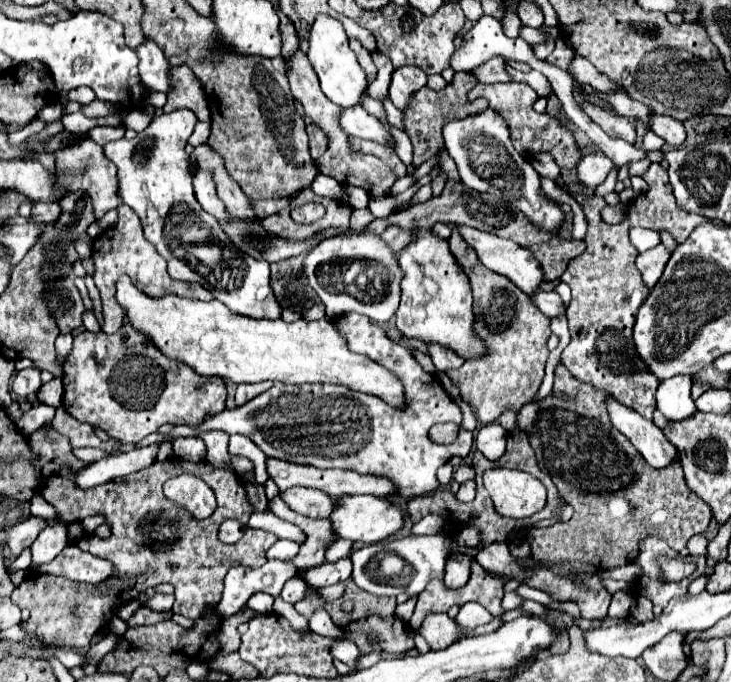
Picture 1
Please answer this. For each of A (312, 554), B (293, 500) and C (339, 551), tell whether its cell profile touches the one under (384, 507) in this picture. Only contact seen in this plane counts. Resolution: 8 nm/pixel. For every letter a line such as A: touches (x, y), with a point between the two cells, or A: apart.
A: touches (331, 526)
B: touches (333, 508)
C: touches (347, 539)

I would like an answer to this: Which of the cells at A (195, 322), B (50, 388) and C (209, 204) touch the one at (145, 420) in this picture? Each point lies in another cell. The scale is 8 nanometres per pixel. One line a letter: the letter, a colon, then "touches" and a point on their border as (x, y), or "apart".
A: touches (171, 358)
B: touches (63, 391)
C: apart

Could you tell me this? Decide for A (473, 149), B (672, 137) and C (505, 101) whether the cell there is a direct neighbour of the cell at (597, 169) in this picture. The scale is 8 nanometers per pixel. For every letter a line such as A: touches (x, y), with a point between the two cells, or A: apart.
A: apart
B: apart
C: touches (579, 160)

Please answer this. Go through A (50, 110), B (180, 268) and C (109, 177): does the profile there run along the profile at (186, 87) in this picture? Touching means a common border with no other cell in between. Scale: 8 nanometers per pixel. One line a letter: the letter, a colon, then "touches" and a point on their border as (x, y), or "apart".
A: apart
B: touches (187, 109)
C: apart

